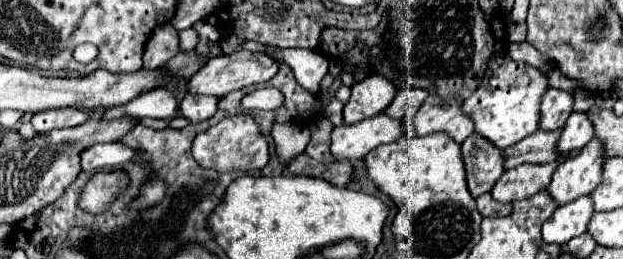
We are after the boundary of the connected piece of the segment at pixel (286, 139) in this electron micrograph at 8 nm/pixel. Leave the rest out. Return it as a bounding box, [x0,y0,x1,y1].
[272,126,310,166]

